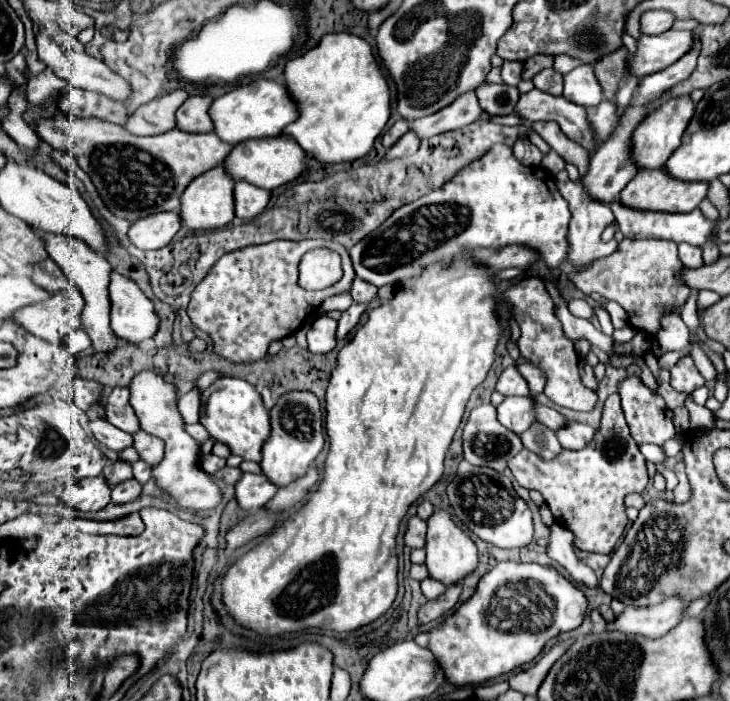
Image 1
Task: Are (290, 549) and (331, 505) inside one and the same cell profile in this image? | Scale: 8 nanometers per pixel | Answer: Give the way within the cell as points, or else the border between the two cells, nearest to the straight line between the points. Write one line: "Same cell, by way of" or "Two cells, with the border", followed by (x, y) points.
Same cell, by way of (298, 541)

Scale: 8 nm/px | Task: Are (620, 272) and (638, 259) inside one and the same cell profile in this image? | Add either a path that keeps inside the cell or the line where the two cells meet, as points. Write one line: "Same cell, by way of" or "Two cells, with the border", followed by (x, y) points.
Same cell, by way of (632, 271)

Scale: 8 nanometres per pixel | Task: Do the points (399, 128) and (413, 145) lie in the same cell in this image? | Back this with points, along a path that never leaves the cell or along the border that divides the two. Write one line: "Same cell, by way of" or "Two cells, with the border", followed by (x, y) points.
Two cells, with the border (385, 150), (392, 148), (397, 143), (397, 140), (400, 140), (408, 131), (410, 131)

